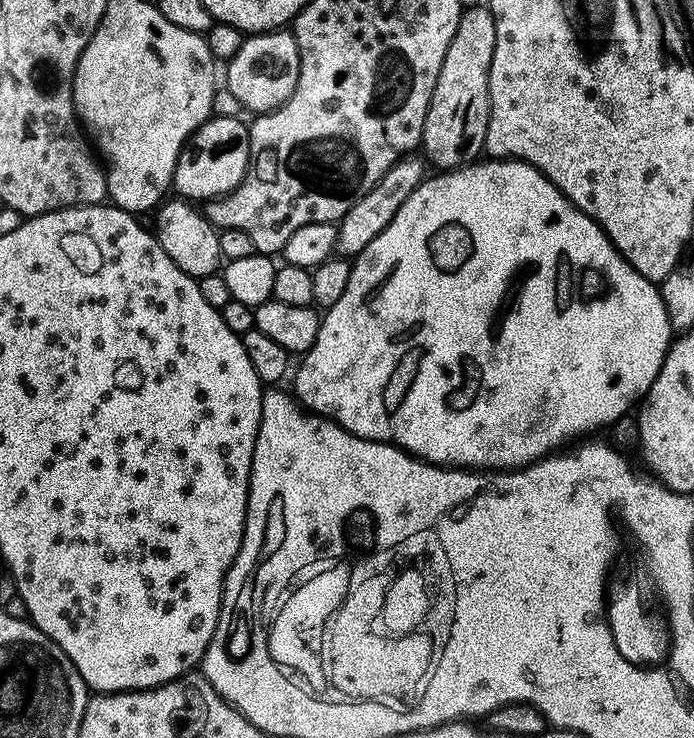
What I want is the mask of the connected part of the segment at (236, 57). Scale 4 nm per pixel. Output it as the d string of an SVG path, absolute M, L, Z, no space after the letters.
M277 30L245 35L240 49L226 60L226 66L228 66L228 73L225 76L223 73L223 83L230 90L230 94L234 94L234 98L238 98L241 109L248 111L249 108L252 114L263 114L281 108L290 98L290 94L294 94L294 90L298 86L300 51L298 50L295 31Z

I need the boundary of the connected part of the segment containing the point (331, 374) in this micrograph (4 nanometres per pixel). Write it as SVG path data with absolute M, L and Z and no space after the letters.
M484 158L479 162L466 164L463 168L444 170L436 175L440 176L429 175L420 181L420 184L414 190L414 194L410 194L410 198L406 198L406 202L402 202L402 206L398 210L398 214L394 214L390 226L386 226L386 230L382 230L382 234L378 234L378 238L374 238L374 242L370 242L370 246L366 246L366 250L359 252L351 261L346 290L343 291L338 302L335 302L323 313L318 338L314 338L314 346L310 346L310 350L303 353L301 360L304 361L301 362L300 369L296 372L295 399L307 411L317 416L327 417L350 434L360 436L363 440L394 444L398 448L403 448L405 452L409 452L411 456L416 456L420 460L427 460L430 464L469 470L519 470L528 464L543 460L549 454L555 453L561 446L567 445L564 444L567 440L572 440L575 436L584 436L587 432L596 432L599 428L604 428L607 424L622 419L631 410L632 403L634 403L634 408L637 402L643 401L644 395L650 390L650 386L666 358L668 345L674 339L674 325L669 317L668 309L664 306L661 289L653 281L648 280L642 274L638 274L638 270L634 270L634 266L630 266L628 261L621 256L620 251L608 241L607 234L583 210L574 207L571 200L567 200L557 190L554 182L547 180L540 171L534 166L530 166L525 160Z

